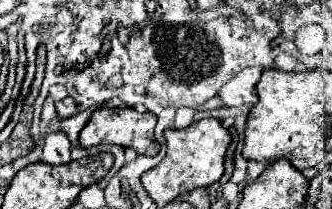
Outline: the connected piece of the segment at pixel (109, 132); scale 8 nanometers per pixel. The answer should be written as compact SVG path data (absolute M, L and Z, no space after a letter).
M97 108L91 114L85 128L81 130L79 144L81 144L81 148L91 148L97 144L119 144L123 148L133 148L137 154L155 156L159 152L159 144L153 134L155 122L157 122L157 116L153 116L151 112L137 112L135 108L127 108L127 110Z

